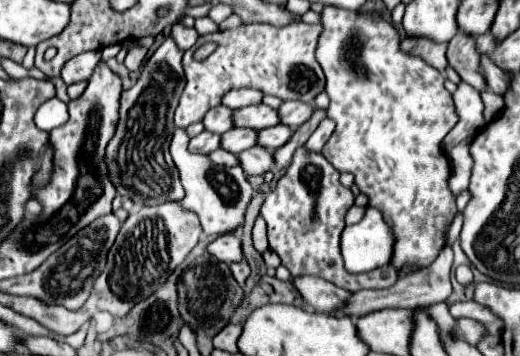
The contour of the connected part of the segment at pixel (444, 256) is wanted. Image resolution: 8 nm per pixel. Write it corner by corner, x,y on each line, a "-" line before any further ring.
443,247
439,257
431,265
427,265
427,267
423,267
411,275
401,275
399,281
391,289
353,293
353,297
349,299
343,313
349,317
361,317
361,315
367,315
371,311
389,309
389,307
419,307
419,305
431,305
437,301
445,301
453,291
451,267
453,267
453,251
451,251
451,247

